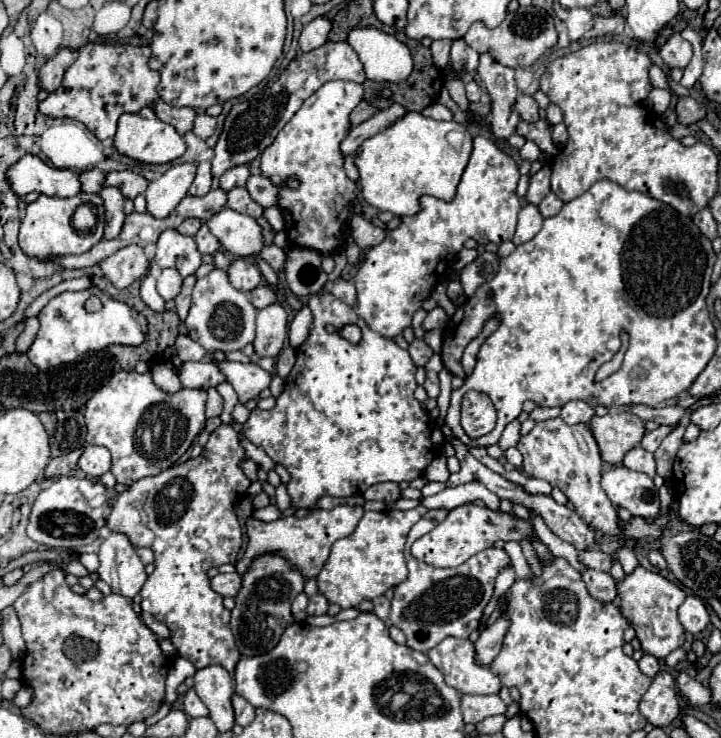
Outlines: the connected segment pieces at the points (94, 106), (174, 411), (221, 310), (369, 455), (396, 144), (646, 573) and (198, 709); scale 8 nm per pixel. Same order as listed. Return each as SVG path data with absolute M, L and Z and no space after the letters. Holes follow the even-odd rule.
M88 42L78 50L76 62L66 70L62 86L40 102L40 112L50 118L78 120L104 142L114 136L120 114L140 112L144 106L154 106L160 100L156 90L160 74L148 68L148 60L150 46Z
M116 372L88 402L84 404L84 418L86 418L86 442L106 446L112 454L112 468L110 472L116 476L120 484L130 486L132 482L144 478L144 476L156 476L162 470L170 468L180 460L180 456L192 446L194 438L200 434L206 422L206 390L196 388L182 388L178 392L164 392L152 382L150 372Z
M212 270L204 278L196 280L192 290L192 306L184 320L188 336L196 340L206 352L232 352L242 350L246 344L254 342L254 328L256 328L256 308L246 298L244 292L236 290L228 274L224 270Z
M322 292L322 294L314 294L310 296L308 300L308 306L314 314L314 324L312 324L312 330L310 330L310 336L308 340L296 350L296 364L292 368L292 372L288 374L286 378L286 384L284 384L284 390L282 394L278 396L276 400L276 406L272 410L252 410L250 412L250 418L248 422L244 424L244 434L246 438L256 444L256 446L262 446L266 450L266 454L276 462L276 464L282 464L286 466L288 474L290 474L290 482L286 484L286 490L288 490L288 496L290 496L290 502L292 502L292 508L314 508L316 506L316 500L322 498L322 496L354 496L354 494L362 494L366 488L378 484L378 482L412 482L416 476L422 476L422 472L426 470L426 466L438 456L436 454L436 444L432 444L432 426L436 430L436 424L430 422L426 410L420 406L420 402L414 398L414 390L416 390L416 380L414 380L414 372L416 372L416 364L412 362L408 350L402 350L394 340L386 340L384 336L376 334L374 330L370 330L362 318L356 316L354 308L340 302L338 298L334 298L330 292ZM326 324L358 324L360 330L362 330L362 340L358 344L352 344L348 342L346 338L342 338L338 332L328 332L326 330Z
M406 112L404 118L398 118L396 122L392 122L392 126L388 126L380 134L362 142L362 146L354 158L354 164L360 172L360 180L358 180L360 192L362 192L364 200L370 206L376 206L378 210L388 210L394 216L416 214L420 210L422 194L430 194L430 196L436 196L442 200L454 198L456 186L468 164L470 152L472 152L472 134L468 132L468 128L464 124L458 124L454 120L438 122L434 118L422 116L420 112Z
M642 566L628 574L624 582L618 582L618 604L622 608L622 614L628 622L632 622L642 650L654 658L666 658L672 650L684 644L684 628L676 614L684 598L686 594L676 584Z
M190 688L184 696L184 712L190 718L200 718L200 716L208 716L208 708L204 706L204 702L198 698L198 694Z

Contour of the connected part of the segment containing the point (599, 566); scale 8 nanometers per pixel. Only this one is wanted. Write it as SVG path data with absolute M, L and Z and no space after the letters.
M588 548L588 550L580 552L580 560L582 560L588 568L610 572L610 568L612 568L616 556L612 556L612 554L604 554L600 548Z

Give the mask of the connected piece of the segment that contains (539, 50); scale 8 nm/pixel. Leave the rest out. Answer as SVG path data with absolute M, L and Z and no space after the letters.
M532 4L532 6L526 6L526 8L518 8L516 12L510 12L504 18L504 22L500 26L496 26L496 28L488 28L488 26L484 26L484 22L474 22L470 26L470 30L464 34L464 40L478 54L488 52L504 66L526 68L526 66L534 64L546 50L556 46L558 32L554 28L552 16L546 10L536 8Z

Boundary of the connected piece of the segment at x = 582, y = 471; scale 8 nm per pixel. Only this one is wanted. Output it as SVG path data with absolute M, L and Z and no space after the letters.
M562 418L538 422L532 432L522 436L518 442L518 450L524 456L522 470L528 476L542 478L550 482L554 488L560 488L566 498L574 504L578 516L608 536L622 534L620 522L618 522L618 510L610 504L610 498L600 486L602 478L602 458L598 444L594 440L594 434L588 424L566 424Z

